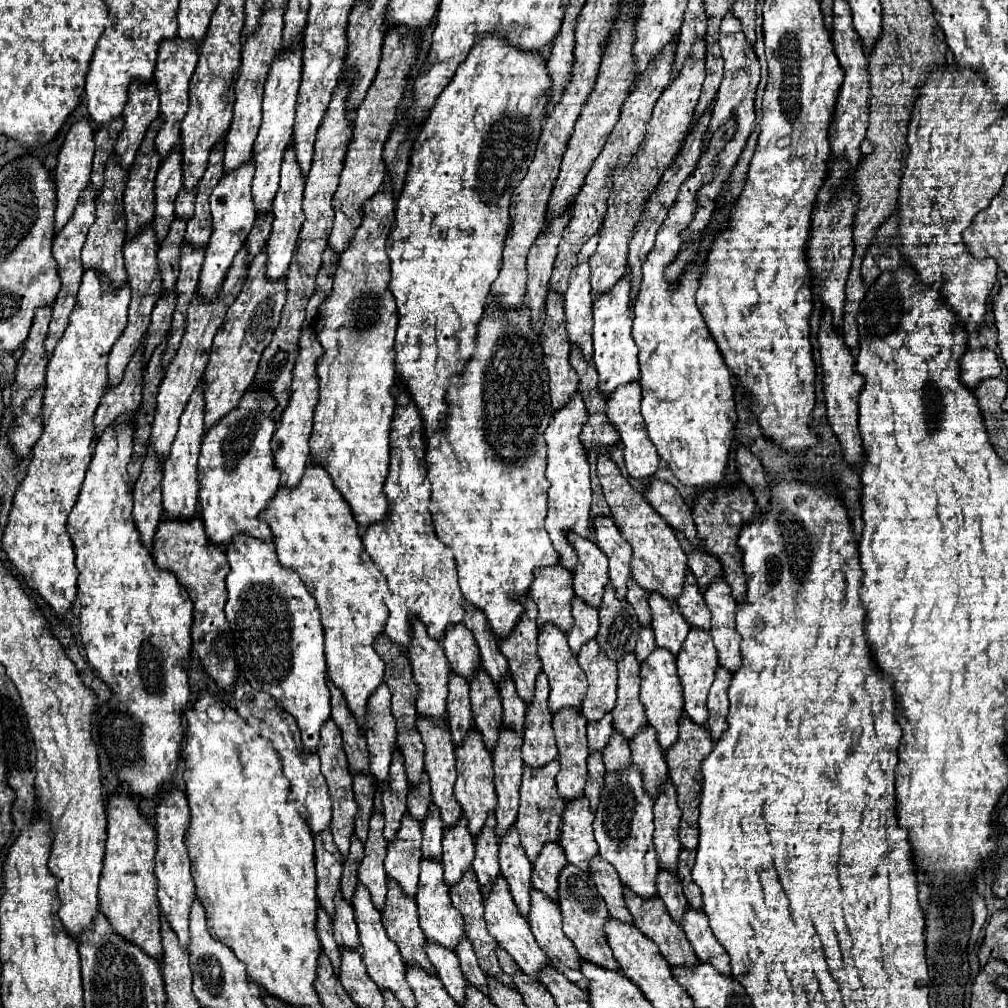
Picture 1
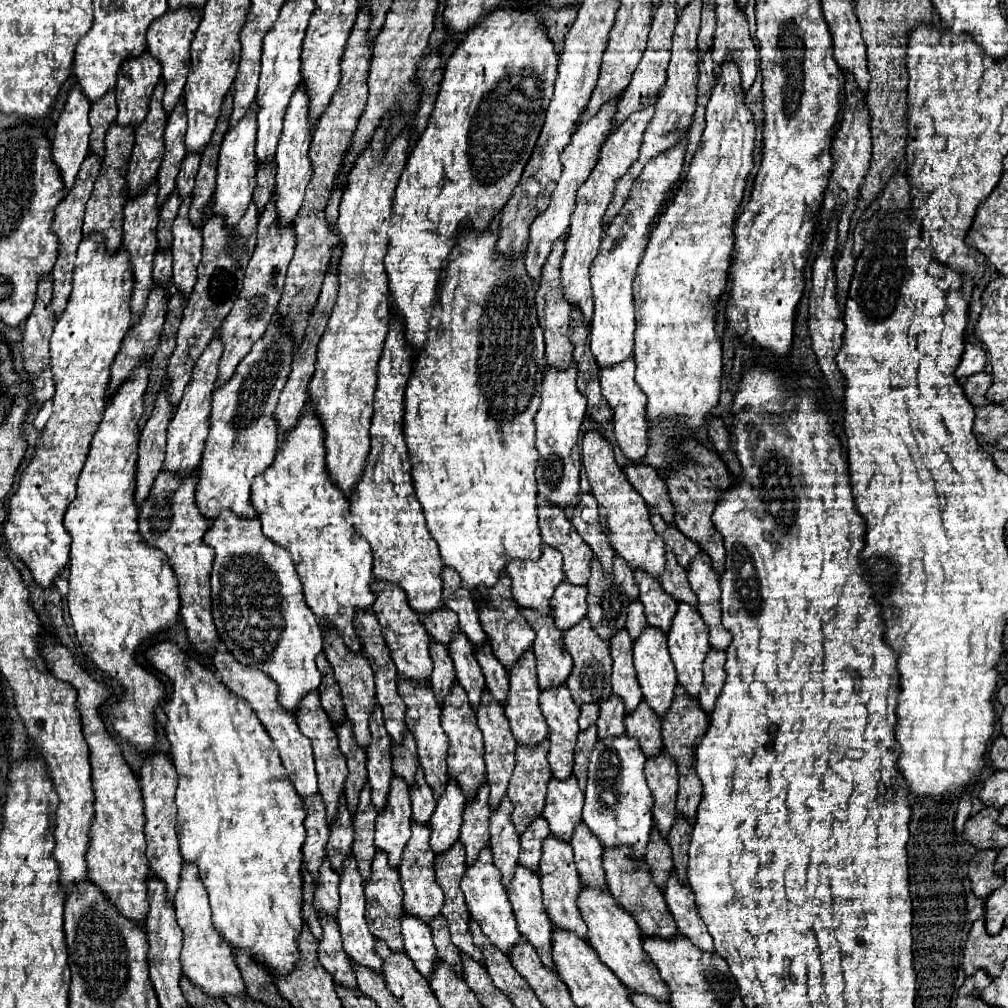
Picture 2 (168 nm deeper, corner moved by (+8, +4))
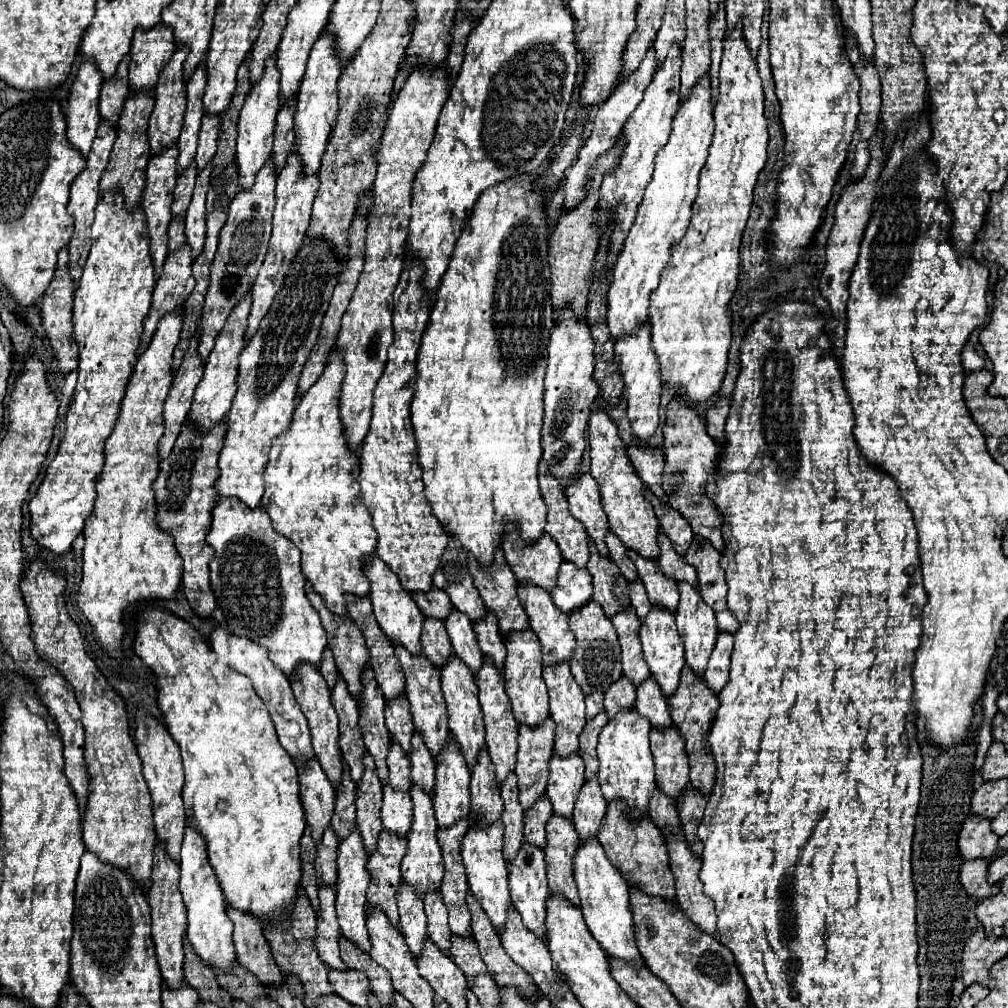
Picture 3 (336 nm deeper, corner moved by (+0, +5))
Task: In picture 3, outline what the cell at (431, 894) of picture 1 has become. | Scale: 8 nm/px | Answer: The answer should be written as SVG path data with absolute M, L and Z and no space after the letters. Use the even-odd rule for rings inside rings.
M411 783L409 795L413 799L413 825L411 825L411 831L407 833L407 853L401 861L401 875L403 875L403 881L413 885L417 893L423 897L429 889L439 889L439 883L443 879L443 859L441 859L441 847L435 837L437 821L433 815L431 795L415 783Z

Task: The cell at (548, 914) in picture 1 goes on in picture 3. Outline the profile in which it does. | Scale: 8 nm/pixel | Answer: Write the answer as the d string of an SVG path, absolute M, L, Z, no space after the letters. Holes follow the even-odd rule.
M523 843L519 849L517 857L509 863L509 889L511 889L511 899L515 909L521 913L523 923L541 939L545 939L545 901L549 895L547 887L547 877L545 877L545 859L543 859L543 849Z

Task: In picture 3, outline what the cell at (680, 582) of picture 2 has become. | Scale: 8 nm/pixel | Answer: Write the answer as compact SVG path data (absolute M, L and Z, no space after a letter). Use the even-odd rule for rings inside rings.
M659 531L657 535L657 543L659 543L659 557L657 557L657 563L661 567L661 571L675 579L675 581L685 581L693 587L697 587L697 571L695 567L691 567L681 555L677 555L677 551L673 549L671 541L667 539L667 535L663 531Z

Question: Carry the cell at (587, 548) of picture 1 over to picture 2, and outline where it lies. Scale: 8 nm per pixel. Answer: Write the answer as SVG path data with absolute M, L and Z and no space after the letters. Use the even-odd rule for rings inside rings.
M539 504L539 526L543 542L563 554L567 580L575 586L585 586L591 576L589 564L593 560L593 552L577 534L567 514L553 504Z

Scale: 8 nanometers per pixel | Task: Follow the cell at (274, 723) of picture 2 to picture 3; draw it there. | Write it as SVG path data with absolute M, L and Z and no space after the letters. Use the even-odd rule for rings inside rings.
M229 633L227 637L227 657L229 657L229 665L233 669L237 669L239 673L247 675L257 691L257 695L263 699L263 703L269 709L269 715L275 723L277 735L281 745L287 749L287 753L293 757L293 761L297 763L297 767L303 767L307 759L313 757L313 747L311 747L311 735L309 735L309 727L305 721L305 715L301 713L293 691L291 691L291 683L287 679L287 675L283 675L283 671L279 671L279 667L275 667L271 663L271 659L267 659L267 651L263 651L263 647L259 647L259 643L247 639L247 637L239 637Z

